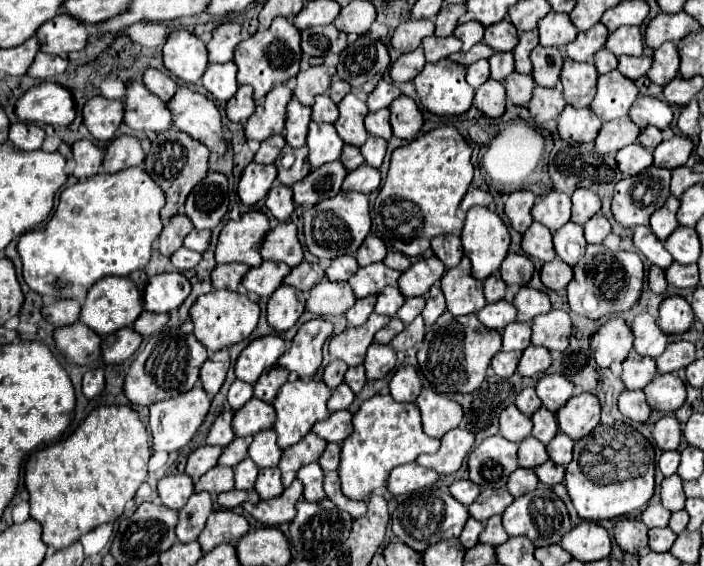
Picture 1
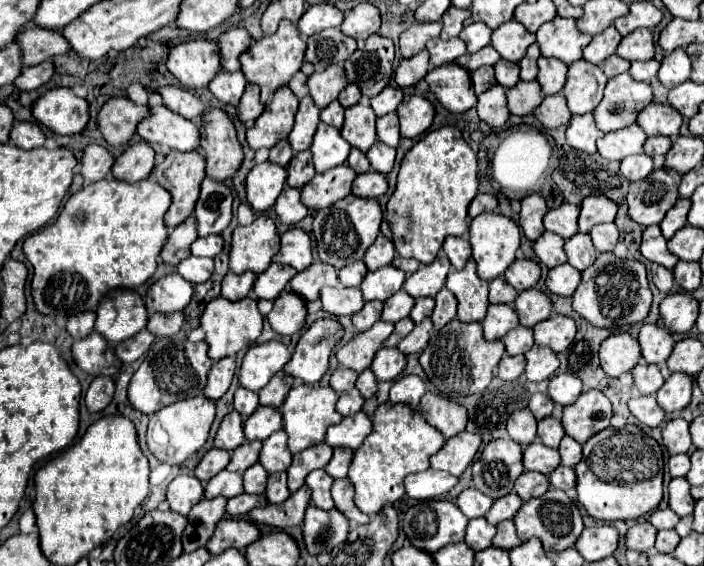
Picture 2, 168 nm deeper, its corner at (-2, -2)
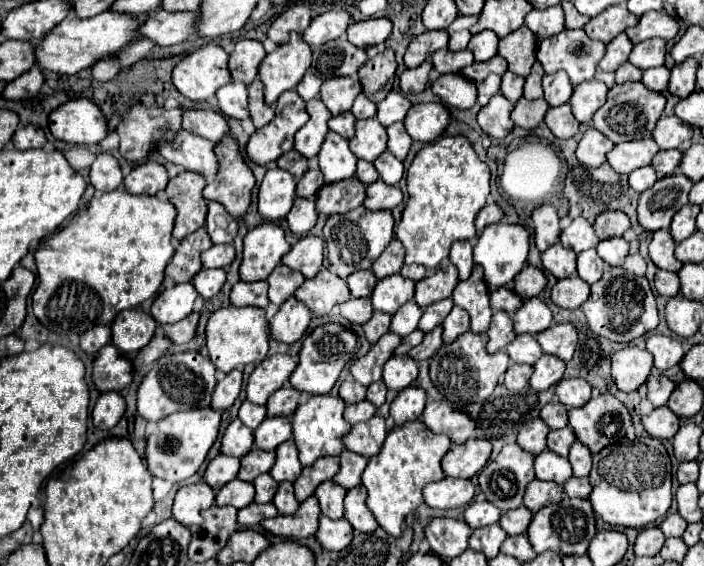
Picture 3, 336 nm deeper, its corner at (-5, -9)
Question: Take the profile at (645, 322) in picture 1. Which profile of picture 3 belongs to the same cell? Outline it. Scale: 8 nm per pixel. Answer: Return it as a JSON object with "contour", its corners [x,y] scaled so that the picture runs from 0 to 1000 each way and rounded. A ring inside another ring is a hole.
{"contour":[[[925,594],[919,601],[919,622],[928,625],[930,633],[930,650],[936,654],[947,654],[956,650],[959,643],[967,640],[970,625],[973,625],[973,611],[967,601],[962,597],[950,597],[950,594]]]}

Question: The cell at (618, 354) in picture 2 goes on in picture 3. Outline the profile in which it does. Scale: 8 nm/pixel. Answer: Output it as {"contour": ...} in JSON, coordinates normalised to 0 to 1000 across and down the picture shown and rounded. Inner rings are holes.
{"contour":[[[905,611],[879,618],[871,633],[871,671],[882,693],[902,693],[911,678],[919,675],[928,650],[925,625]]]}

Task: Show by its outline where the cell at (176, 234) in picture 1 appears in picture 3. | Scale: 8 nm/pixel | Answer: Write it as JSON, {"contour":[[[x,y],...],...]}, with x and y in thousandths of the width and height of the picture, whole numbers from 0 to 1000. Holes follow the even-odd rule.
{"contour":[[[283,403],[280,410],[274,410],[271,417],[266,417],[263,424],[257,424],[251,431],[251,442],[234,477],[234,488],[240,488],[249,502],[271,498],[274,488],[288,473],[283,449],[300,435],[303,435],[303,428],[300,428],[294,406]]]}

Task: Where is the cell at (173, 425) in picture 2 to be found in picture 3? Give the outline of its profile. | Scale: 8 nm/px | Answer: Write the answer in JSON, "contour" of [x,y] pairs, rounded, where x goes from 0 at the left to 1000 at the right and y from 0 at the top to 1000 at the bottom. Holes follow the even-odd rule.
{"contour":[[[303,721],[249,728],[249,735],[237,735],[229,746],[223,746],[223,756],[209,774],[209,792],[206,792],[206,813],[214,841],[240,848],[246,855],[271,845],[288,820],[303,781],[308,777],[311,746],[314,746],[314,731]]]}

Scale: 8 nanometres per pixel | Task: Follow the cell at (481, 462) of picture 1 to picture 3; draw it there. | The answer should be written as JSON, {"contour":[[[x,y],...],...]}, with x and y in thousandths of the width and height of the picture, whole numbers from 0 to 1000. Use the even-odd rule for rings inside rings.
{"contour":[[[737,784],[714,788],[706,813],[695,816],[680,837],[683,869],[714,905],[740,894],[746,862],[760,845],[757,813],[760,806]]]}

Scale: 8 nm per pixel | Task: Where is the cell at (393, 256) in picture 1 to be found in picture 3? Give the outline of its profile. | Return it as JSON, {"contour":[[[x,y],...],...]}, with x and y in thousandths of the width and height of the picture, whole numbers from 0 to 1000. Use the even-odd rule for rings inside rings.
{"contour":[[[587,466],[587,470],[572,470],[570,473],[570,484],[575,488],[575,491],[584,491],[587,498],[595,498],[598,491],[604,491],[604,484],[607,484],[607,477],[601,473],[601,470],[595,470],[595,466]]]}

